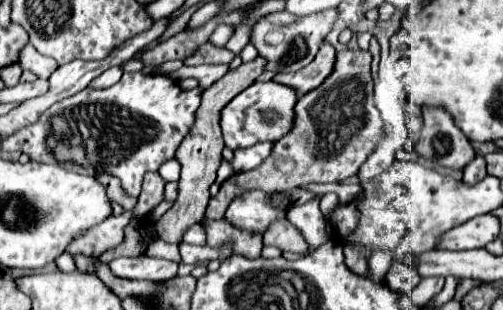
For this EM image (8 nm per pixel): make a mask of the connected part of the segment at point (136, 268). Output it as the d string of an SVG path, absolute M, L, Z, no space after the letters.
M146 255L138 257L118 257L110 263L110 269L118 277L128 279L150 279L150 281L166 281L176 277L178 263L166 259L152 259Z

